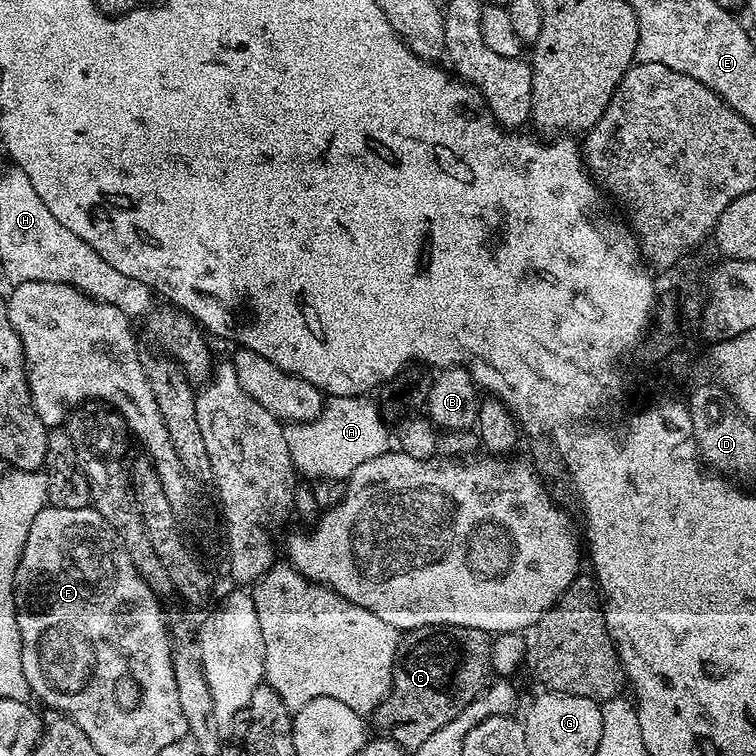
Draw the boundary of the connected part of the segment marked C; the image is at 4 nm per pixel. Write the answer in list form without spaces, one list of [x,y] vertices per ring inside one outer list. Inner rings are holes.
[[[446,626],[445,628],[416,628],[412,632],[403,633],[400,646],[396,650],[396,664],[392,668],[392,688],[384,701],[374,713],[376,728],[381,737],[392,740],[402,749],[411,750],[422,746],[430,734],[442,730],[450,718],[458,718],[474,698],[488,687],[493,675],[492,646],[493,637],[482,630],[470,630],[462,626]]]

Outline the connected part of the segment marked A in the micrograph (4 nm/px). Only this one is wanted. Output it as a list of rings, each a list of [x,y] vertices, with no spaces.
[[[334,396],[324,409],[305,424],[288,424],[284,429],[290,458],[301,477],[309,476],[312,482],[344,482],[362,462],[378,458],[389,451],[389,425],[380,414],[377,401],[368,396]]]

